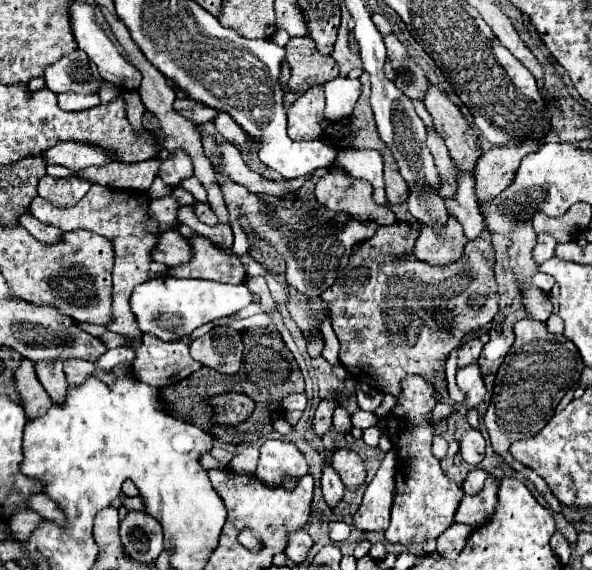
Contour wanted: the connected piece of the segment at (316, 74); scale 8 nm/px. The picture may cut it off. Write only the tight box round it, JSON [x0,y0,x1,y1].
[285,36,339,94]

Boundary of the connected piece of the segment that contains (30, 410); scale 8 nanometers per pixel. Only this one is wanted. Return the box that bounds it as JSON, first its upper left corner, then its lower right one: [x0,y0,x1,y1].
[15,358,51,422]

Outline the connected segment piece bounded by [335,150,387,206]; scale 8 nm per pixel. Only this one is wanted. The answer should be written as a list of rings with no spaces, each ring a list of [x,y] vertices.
[[[341,150],[335,160],[349,176],[363,178],[373,186],[373,200],[381,206],[387,204],[383,184],[383,158],[377,150]]]

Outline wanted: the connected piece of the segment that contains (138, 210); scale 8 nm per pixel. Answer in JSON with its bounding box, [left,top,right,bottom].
[31,186,157,350]

